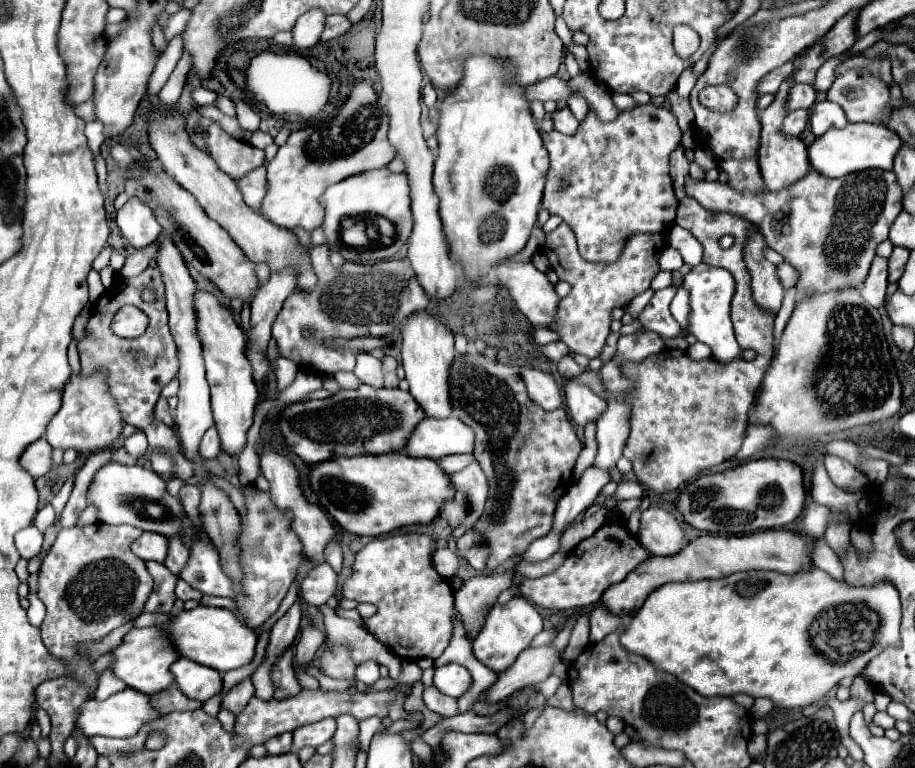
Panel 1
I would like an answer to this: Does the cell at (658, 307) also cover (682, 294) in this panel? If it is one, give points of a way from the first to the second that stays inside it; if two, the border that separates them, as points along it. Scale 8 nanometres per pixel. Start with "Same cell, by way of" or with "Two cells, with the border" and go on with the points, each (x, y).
Two cells, with the border (677, 287), (676, 296), (672, 299), (670, 305), (670, 311), (674, 319), (683, 328)

